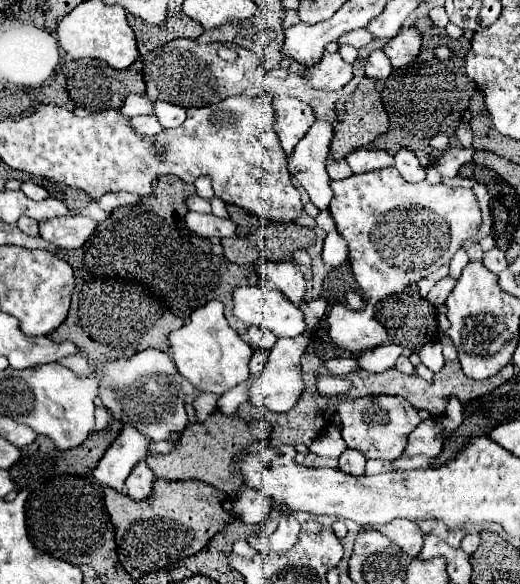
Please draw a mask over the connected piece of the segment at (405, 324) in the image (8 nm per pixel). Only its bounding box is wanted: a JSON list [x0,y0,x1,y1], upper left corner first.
[326,166,482,352]

